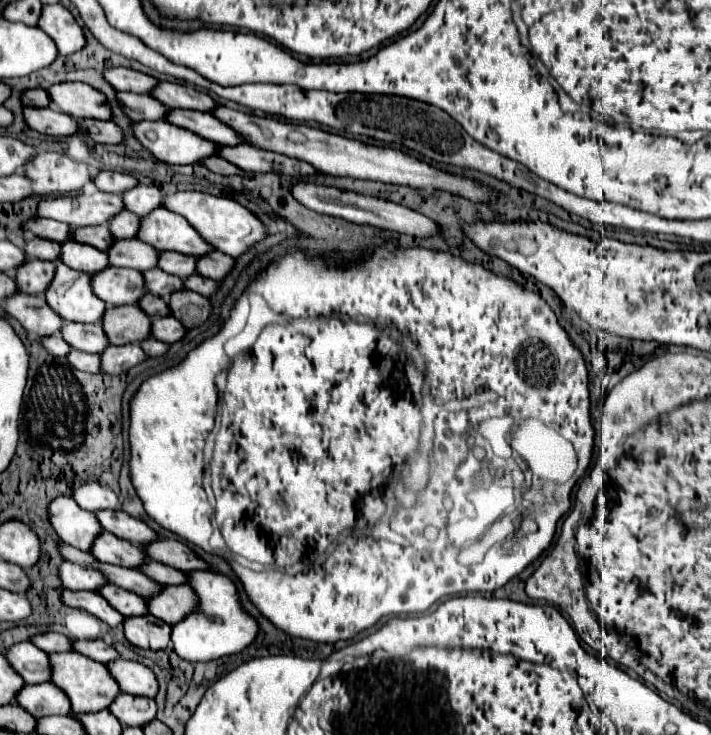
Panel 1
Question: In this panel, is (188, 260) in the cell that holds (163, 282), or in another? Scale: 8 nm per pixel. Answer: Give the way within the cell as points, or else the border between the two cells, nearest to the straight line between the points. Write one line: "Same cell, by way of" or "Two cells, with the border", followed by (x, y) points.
Two cells, with the border (156, 267), (162, 269), (163, 271), (166, 271), (167, 273), (170, 273), (171, 275), (176, 275), (177, 277), (181, 277), (181, 279), (183, 279)

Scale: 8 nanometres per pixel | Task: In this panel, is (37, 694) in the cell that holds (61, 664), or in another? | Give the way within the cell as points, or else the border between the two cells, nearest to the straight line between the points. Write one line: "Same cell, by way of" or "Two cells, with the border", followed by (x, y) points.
Two cells, with the border (50, 682), (53, 685), (56, 685), (56, 688), (62, 689), (67, 694), (68, 700), (71, 702), (72, 714)

